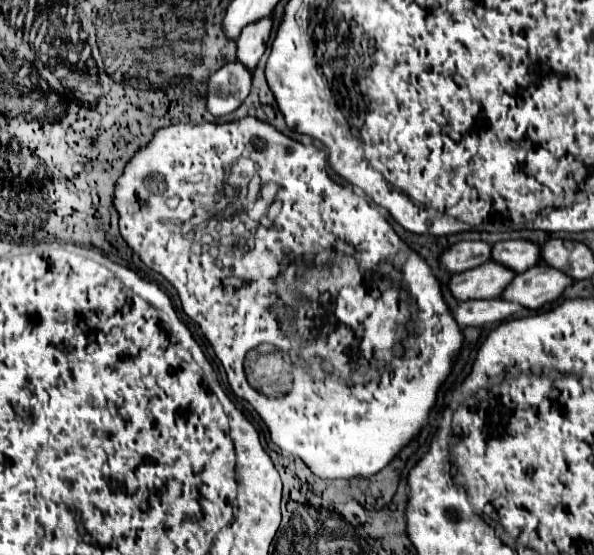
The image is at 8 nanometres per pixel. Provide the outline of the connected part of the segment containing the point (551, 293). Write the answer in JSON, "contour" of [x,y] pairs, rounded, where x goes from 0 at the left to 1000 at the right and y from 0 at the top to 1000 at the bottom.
{"contour":[[[909,474],[892,481],[886,492],[865,499],[865,506],[845,528],[845,539],[869,542],[889,557],[909,557],[919,546],[946,535],[949,521],[960,517],[966,503],[933,488],[933,481],[912,481]]]}

